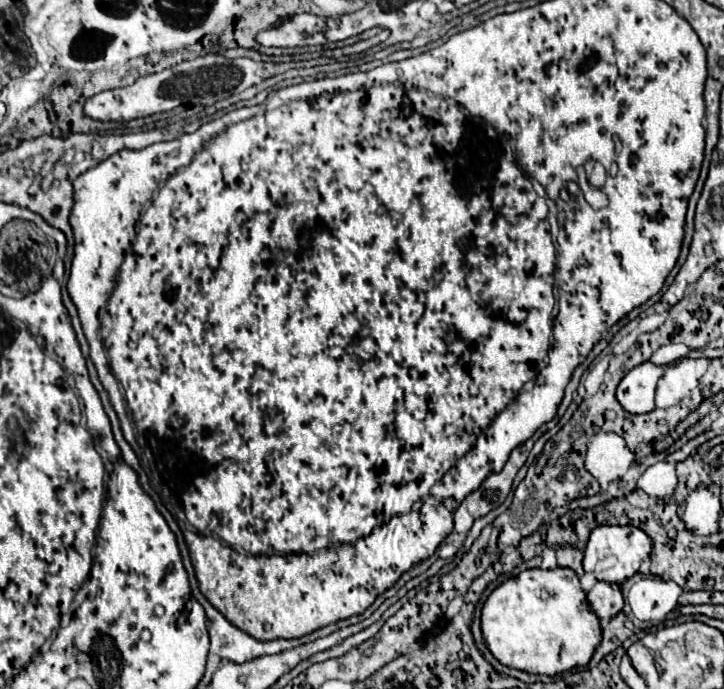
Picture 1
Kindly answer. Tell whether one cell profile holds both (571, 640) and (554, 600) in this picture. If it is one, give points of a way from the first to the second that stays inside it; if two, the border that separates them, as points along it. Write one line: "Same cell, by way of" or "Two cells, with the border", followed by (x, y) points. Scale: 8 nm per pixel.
Same cell, by way of (558, 620)

